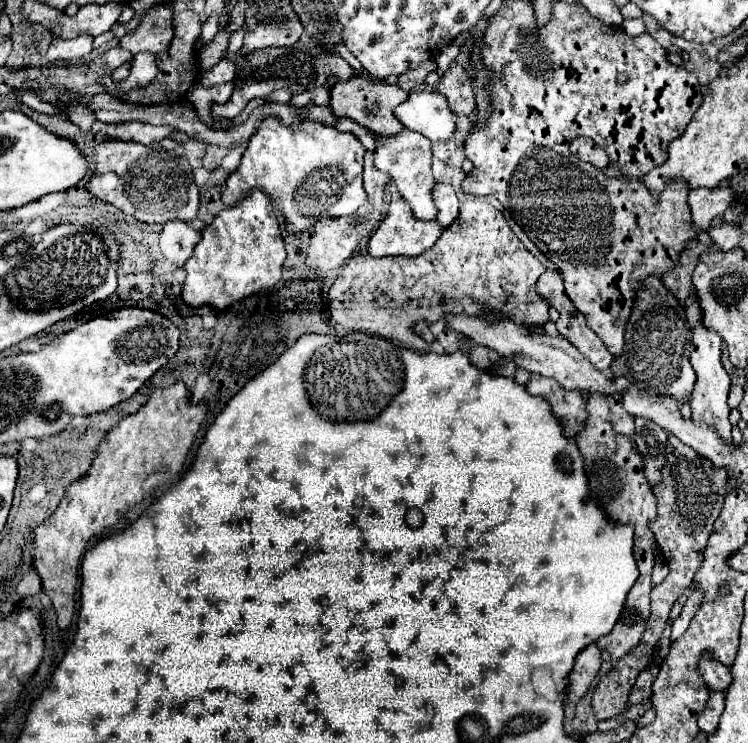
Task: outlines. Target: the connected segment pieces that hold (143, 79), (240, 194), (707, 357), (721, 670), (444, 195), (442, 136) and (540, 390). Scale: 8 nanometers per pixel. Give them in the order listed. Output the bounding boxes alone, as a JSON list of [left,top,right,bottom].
[[102,52,158,92],[222,116,366,234],[690,322,732,442],[698,656,732,692],[434,182,458,226],[394,90,456,142],[526,374,588,438]]

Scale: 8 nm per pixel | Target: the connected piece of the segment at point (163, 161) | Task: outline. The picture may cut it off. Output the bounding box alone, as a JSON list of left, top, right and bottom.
[86,140,200,224]

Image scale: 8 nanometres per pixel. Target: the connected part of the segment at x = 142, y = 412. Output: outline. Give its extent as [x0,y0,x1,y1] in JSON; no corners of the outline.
[34,382,206,632]

